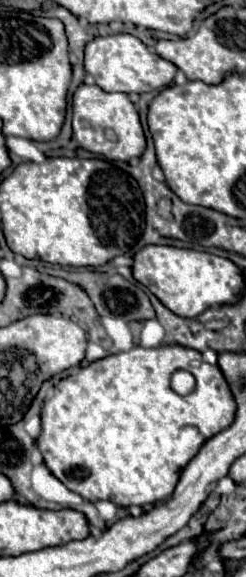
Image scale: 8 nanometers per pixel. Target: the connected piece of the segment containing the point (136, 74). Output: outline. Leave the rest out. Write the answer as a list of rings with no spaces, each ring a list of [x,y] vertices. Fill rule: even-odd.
[[[119,33],[107,37],[95,37],[85,45],[85,71],[95,79],[95,83],[103,91],[121,91],[121,93],[147,93],[153,89],[167,87],[177,67],[171,61],[165,61],[157,53],[153,53],[145,43],[137,37]]]

